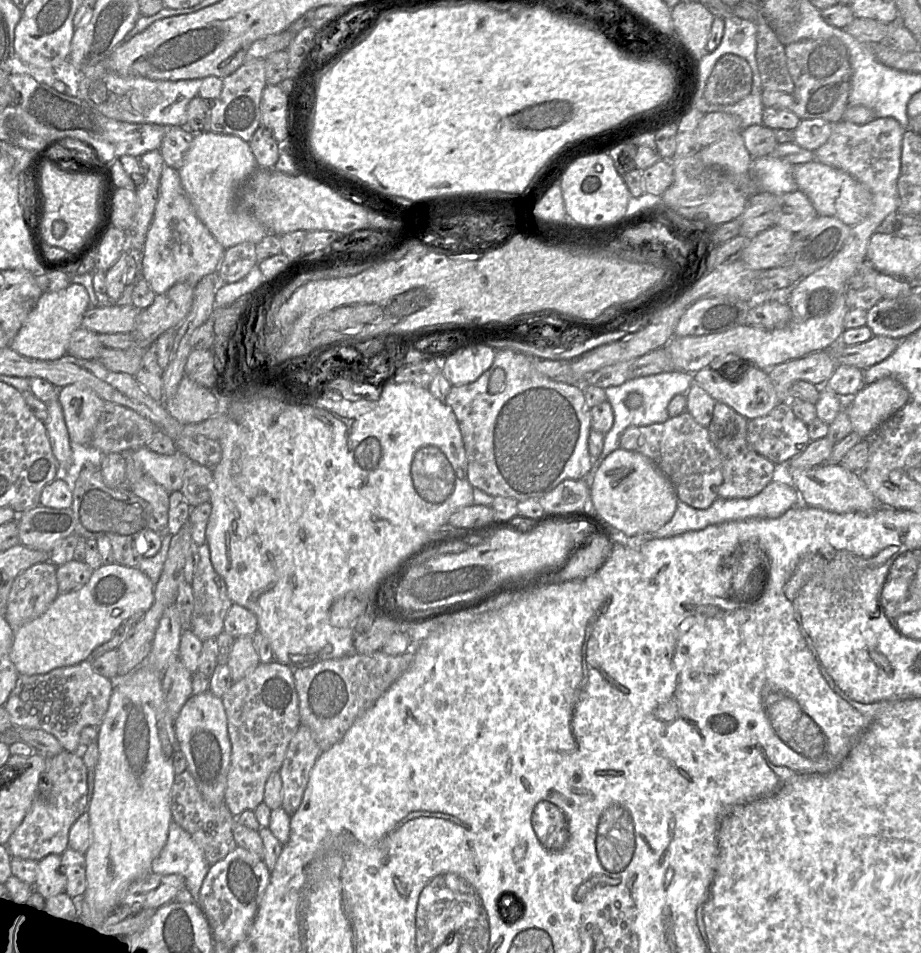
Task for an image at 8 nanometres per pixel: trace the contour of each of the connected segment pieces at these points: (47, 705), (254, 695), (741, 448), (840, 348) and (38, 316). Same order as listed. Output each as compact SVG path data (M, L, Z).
M87 659L76 665L53 669L45 674L19 675L15 688L3 706L13 726L45 731L59 741L64 751L82 757L83 749L79 746L80 733L85 727L100 726L107 712L111 694L112 681L97 674L92 668L91 661Z
M275 660L259 664L246 677L233 683L221 700L231 742L231 758L223 804L236 818L244 811L254 811L262 803L266 781L272 773L279 771L289 742L301 724L293 668Z
M716 402L708 430L722 459L723 480L718 488L717 497L719 498L749 498L758 494L772 481L776 464L749 447L747 442L748 421L730 406Z
M874 335L870 340L854 345L846 345L839 341L828 351L839 365L866 369L890 356L899 345L900 340Z
M70 283L65 289L45 292L30 312L9 347L15 352L37 360L57 360L68 352L72 333L81 327L83 315L89 308L89 295L80 284Z

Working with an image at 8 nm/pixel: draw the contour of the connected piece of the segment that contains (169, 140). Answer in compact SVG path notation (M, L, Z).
M167 126L159 149L167 166L176 170L182 167L193 136L194 133L186 127Z

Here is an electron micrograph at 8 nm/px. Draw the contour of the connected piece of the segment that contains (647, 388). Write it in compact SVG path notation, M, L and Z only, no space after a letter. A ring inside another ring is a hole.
M674 370L671 372L662 372L649 376L629 379L619 386L611 386L605 389L607 400L612 406L614 413L614 423L612 428L604 435L604 446L600 456L593 460L593 467L590 472L582 479L591 489L595 473L604 459L614 450L620 447L621 434L630 426L648 426L656 423L662 423L668 420L668 404L671 399L678 395L684 394L689 389L693 379L693 374ZM630 393L640 394L642 404L637 409L630 409L625 404L625 399Z

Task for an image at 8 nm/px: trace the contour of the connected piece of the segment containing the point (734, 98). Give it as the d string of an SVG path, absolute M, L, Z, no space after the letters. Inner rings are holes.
M735 54L723 55L715 64L704 91L704 97L713 104L733 104L751 92L753 73L747 61Z

